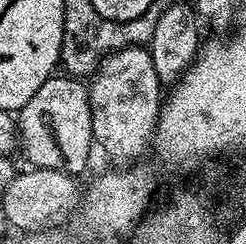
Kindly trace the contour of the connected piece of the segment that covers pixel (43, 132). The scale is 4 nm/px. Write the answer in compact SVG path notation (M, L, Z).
M53 74L25 102L25 106L17 113L17 123L19 125L19 142L21 152L27 155L27 164L37 168L48 168L49 170L61 170L72 174L80 174L87 168L87 163L91 160L91 148L95 144L93 134L93 118L91 117L91 103L87 93L88 85L82 79L66 74Z

